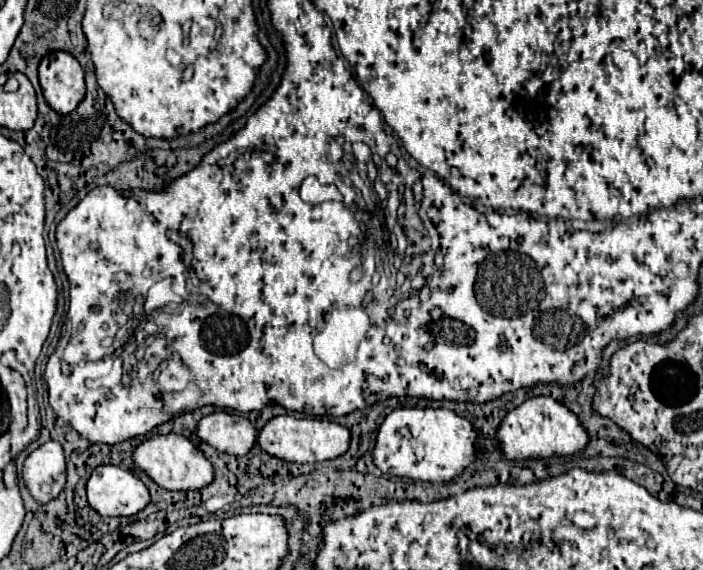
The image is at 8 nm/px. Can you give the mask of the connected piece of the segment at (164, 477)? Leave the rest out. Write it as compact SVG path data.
M153 435L139 443L133 451L133 461L139 469L143 469L157 485L169 491L195 491L207 487L213 481L213 465L205 459L205 455L183 435Z

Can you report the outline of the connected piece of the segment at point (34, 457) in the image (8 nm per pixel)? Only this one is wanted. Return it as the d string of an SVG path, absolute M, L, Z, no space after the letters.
M47 441L23 463L23 481L37 503L53 501L65 485L65 455L59 443Z

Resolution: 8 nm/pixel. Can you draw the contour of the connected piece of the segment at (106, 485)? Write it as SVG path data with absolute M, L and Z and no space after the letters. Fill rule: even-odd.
M99 465L87 481L87 501L99 515L135 515L149 503L149 491L131 471Z

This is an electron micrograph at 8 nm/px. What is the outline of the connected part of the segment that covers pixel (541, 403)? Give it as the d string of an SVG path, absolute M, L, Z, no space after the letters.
M533 397L527 399L517 409L509 411L497 427L497 449L505 459L547 459L547 457L565 457L583 451L589 443L589 433L581 425L579 417L567 409L563 403L551 397Z

